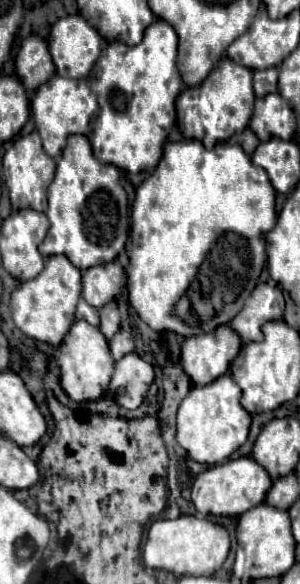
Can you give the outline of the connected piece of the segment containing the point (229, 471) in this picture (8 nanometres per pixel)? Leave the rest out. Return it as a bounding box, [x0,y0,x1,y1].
[192,457,272,517]

